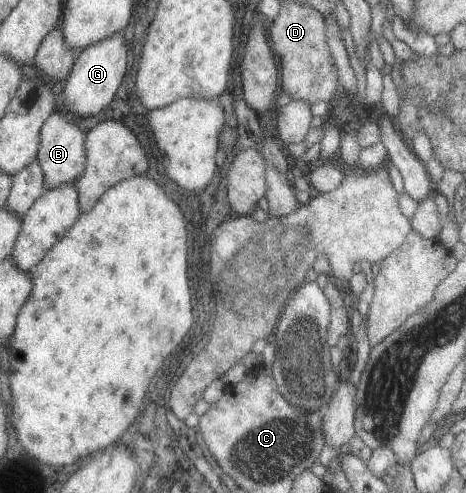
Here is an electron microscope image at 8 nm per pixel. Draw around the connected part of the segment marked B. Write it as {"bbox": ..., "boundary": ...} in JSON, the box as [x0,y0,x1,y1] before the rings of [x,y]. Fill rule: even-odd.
{"bbox":[35,109,86,189],"boundary":[[[55,109],[39,129],[38,149],[35,162],[40,166],[45,189],[56,188],[60,184],[70,184],[83,170],[85,155],[83,150],[86,131],[76,126],[77,119],[61,109]]]}

